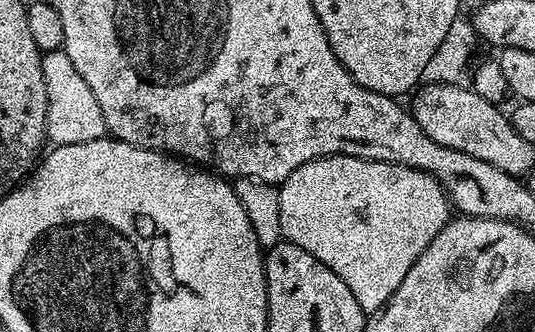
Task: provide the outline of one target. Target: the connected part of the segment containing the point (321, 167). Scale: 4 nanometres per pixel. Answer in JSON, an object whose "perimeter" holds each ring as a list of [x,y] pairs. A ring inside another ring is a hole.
{"perimeter":[[[326,155],[301,165],[301,169],[293,169],[293,173],[289,173],[289,177],[279,187],[279,200],[281,201],[283,239],[293,245],[301,245],[301,249],[313,253],[313,257],[317,257],[317,261],[321,261],[326,267],[333,269],[333,273],[337,273],[337,277],[341,277],[341,281],[345,281],[345,285],[349,285],[353,297],[357,297],[357,305],[361,305],[361,309],[365,313],[380,311],[387,304],[389,297],[393,297],[397,285],[401,285],[401,281],[405,281],[405,273],[409,273],[409,269],[417,261],[417,257],[421,257],[421,253],[425,253],[425,249],[431,244],[433,237],[437,237],[437,233],[441,233],[441,229],[453,215],[453,206],[446,191],[439,184],[438,179],[434,179],[429,173],[405,165],[369,161],[352,155]]]}

